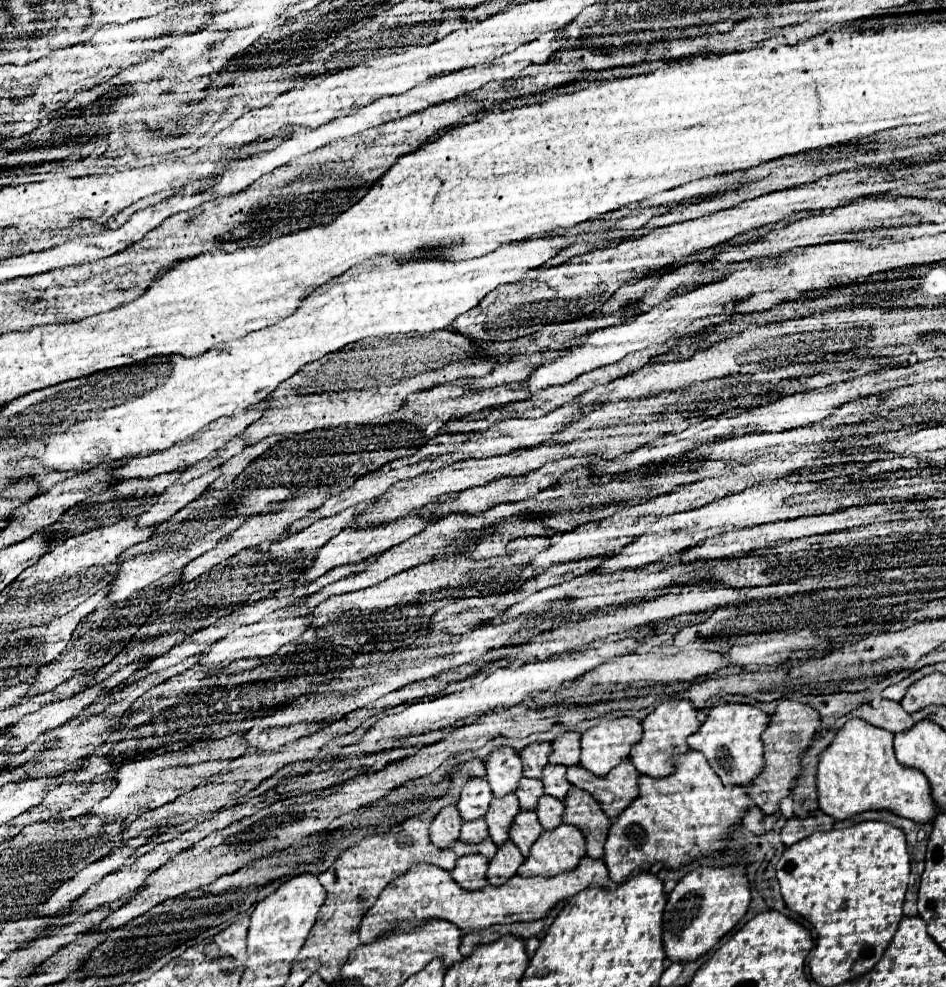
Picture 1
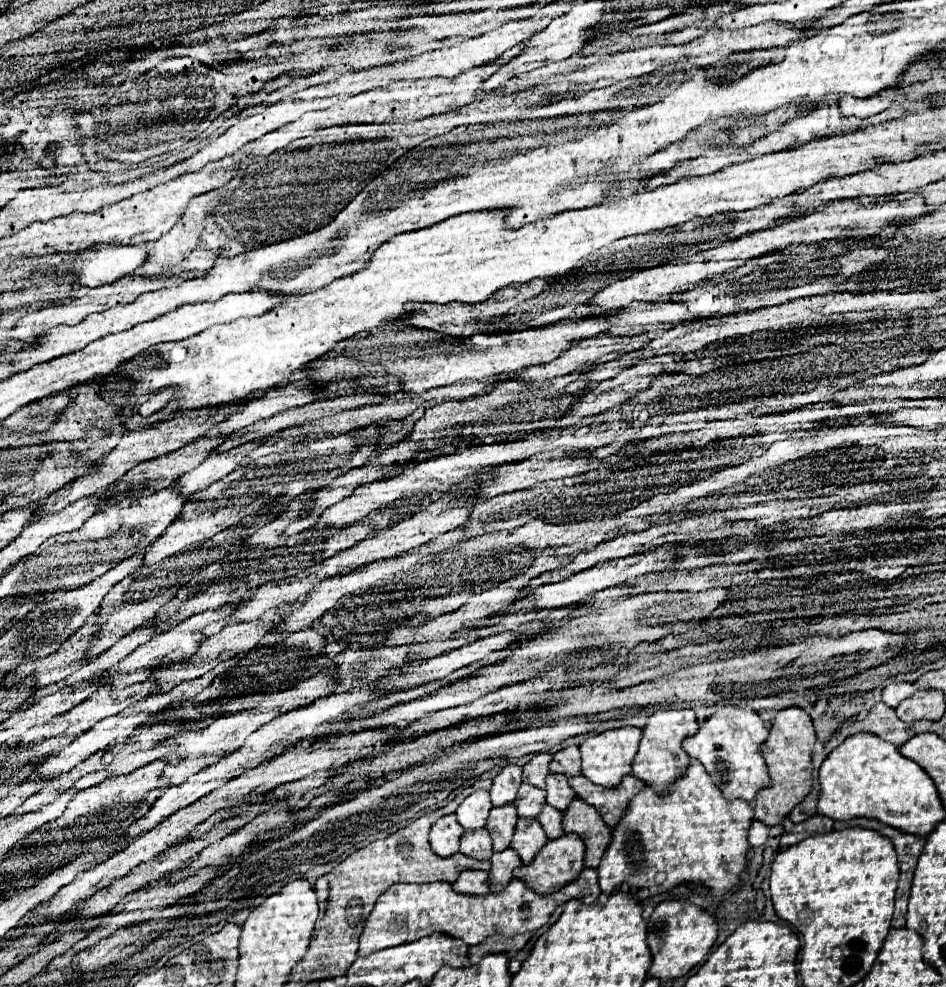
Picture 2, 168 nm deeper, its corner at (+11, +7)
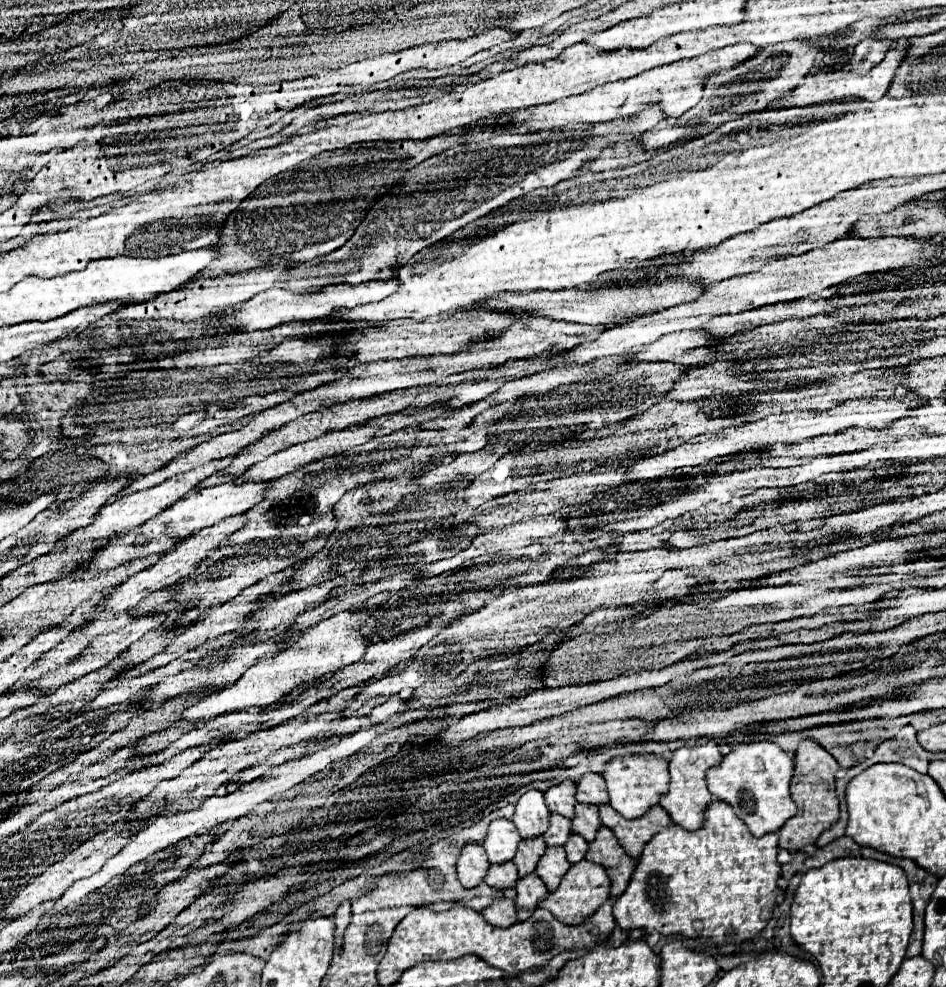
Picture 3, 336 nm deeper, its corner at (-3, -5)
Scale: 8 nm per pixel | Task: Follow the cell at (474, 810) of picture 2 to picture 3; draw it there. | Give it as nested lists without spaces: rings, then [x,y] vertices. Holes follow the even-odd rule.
[[[497,818],[489,824],[489,832],[483,840],[483,848],[489,856],[489,862],[501,864],[515,856],[519,842],[521,842],[521,836],[515,830],[513,822],[507,818]]]

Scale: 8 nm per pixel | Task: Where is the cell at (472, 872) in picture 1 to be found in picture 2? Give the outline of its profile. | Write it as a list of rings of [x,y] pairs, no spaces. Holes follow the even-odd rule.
[[[465,870],[461,872],[459,880],[453,884],[453,888],[459,894],[469,894],[469,896],[487,896],[489,886],[487,886],[487,872],[479,870]]]

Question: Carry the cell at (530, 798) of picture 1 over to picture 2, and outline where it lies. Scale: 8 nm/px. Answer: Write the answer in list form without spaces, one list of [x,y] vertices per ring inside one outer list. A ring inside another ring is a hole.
[[[521,784],[519,794],[517,794],[517,802],[515,808],[519,812],[521,818],[537,818],[539,812],[545,806],[545,792],[537,790],[535,786],[529,784]]]

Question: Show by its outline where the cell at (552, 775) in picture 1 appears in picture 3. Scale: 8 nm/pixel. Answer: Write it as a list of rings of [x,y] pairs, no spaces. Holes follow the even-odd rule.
[[[577,802],[575,804],[575,818],[571,820],[573,832],[581,834],[587,842],[591,842],[595,838],[595,832],[599,826],[601,826],[601,820],[599,820],[597,806],[587,806],[587,804]]]

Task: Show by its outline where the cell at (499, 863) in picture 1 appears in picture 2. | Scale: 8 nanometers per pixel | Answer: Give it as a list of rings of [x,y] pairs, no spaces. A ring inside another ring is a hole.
[[[509,848],[509,850],[503,850],[503,852],[495,852],[493,858],[491,858],[491,864],[493,864],[493,868],[489,872],[489,886],[495,894],[499,894],[513,880],[513,870],[519,868],[523,862],[517,856],[517,852],[513,852]]]

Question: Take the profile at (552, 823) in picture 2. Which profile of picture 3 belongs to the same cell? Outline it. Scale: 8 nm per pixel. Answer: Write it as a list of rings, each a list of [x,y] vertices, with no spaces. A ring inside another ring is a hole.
[[[571,834],[571,838],[565,842],[565,852],[567,852],[567,860],[571,864],[583,860],[585,856],[585,850],[587,850],[587,840],[585,838],[579,838],[579,834]]]

